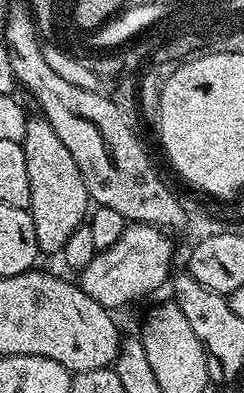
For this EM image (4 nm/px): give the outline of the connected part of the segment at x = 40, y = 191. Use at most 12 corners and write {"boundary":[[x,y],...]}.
{"boundary":[[43,116],[21,144],[29,212],[44,254],[88,220],[91,196]]}

